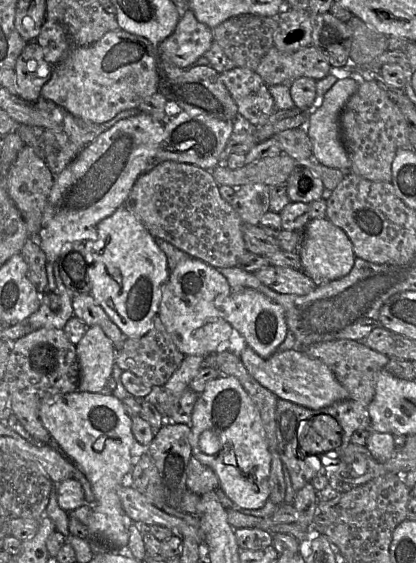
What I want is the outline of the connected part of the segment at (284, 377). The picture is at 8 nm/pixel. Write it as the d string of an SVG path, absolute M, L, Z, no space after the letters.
M246 345L238 357L254 379L278 399L309 409L321 409L347 397L345 389L328 366L319 359L309 357L304 351L276 351L270 357L262 358Z

